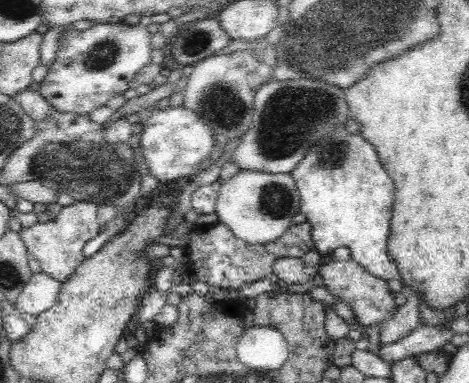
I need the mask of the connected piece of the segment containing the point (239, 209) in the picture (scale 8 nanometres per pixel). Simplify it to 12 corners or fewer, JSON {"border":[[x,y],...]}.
{"border":[[238,171],[221,184],[219,223],[248,244],[291,226],[292,174]]}

